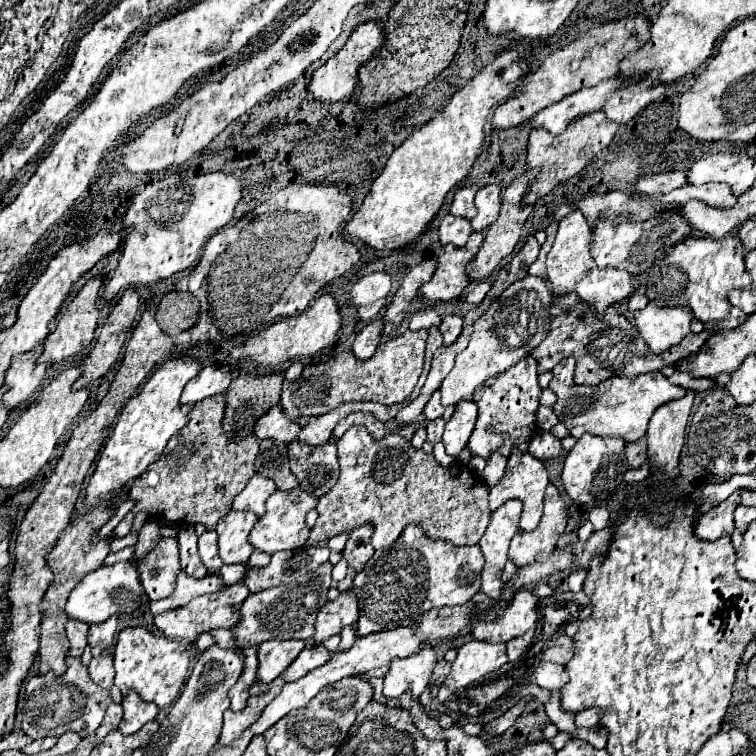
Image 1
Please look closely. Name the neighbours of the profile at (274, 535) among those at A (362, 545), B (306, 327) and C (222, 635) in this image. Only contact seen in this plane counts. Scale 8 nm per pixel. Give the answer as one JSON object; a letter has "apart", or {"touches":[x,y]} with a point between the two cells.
{"A":"apart","B":"apart","C":"apart"}

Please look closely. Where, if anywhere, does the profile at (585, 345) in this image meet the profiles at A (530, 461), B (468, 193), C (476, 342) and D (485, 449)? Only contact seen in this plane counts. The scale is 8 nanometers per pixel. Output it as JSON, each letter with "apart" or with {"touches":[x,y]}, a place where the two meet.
{"A":"apart","B":"apart","C":{"touches":[548,328]},"D":{"touches":[536,362]}}

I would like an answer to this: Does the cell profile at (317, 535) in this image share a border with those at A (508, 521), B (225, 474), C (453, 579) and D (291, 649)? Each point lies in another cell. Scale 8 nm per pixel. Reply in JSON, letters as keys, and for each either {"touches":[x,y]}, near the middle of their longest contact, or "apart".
{"A":{"touches":[486,527]},"B":"apart","C":{"touches":[427,536]},"D":"apart"}

